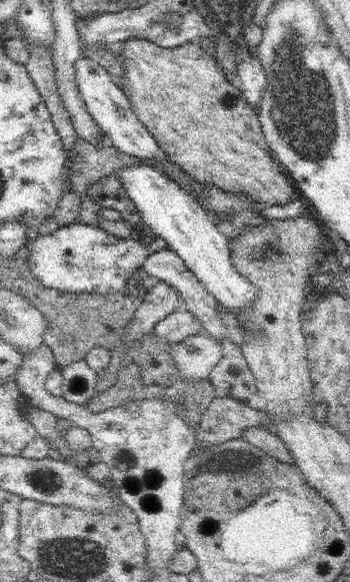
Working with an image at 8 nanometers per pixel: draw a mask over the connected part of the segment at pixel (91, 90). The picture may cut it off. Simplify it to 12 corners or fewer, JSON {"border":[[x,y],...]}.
{"border":[[75,63],[85,107],[118,151],[167,160],[101,63]]}

